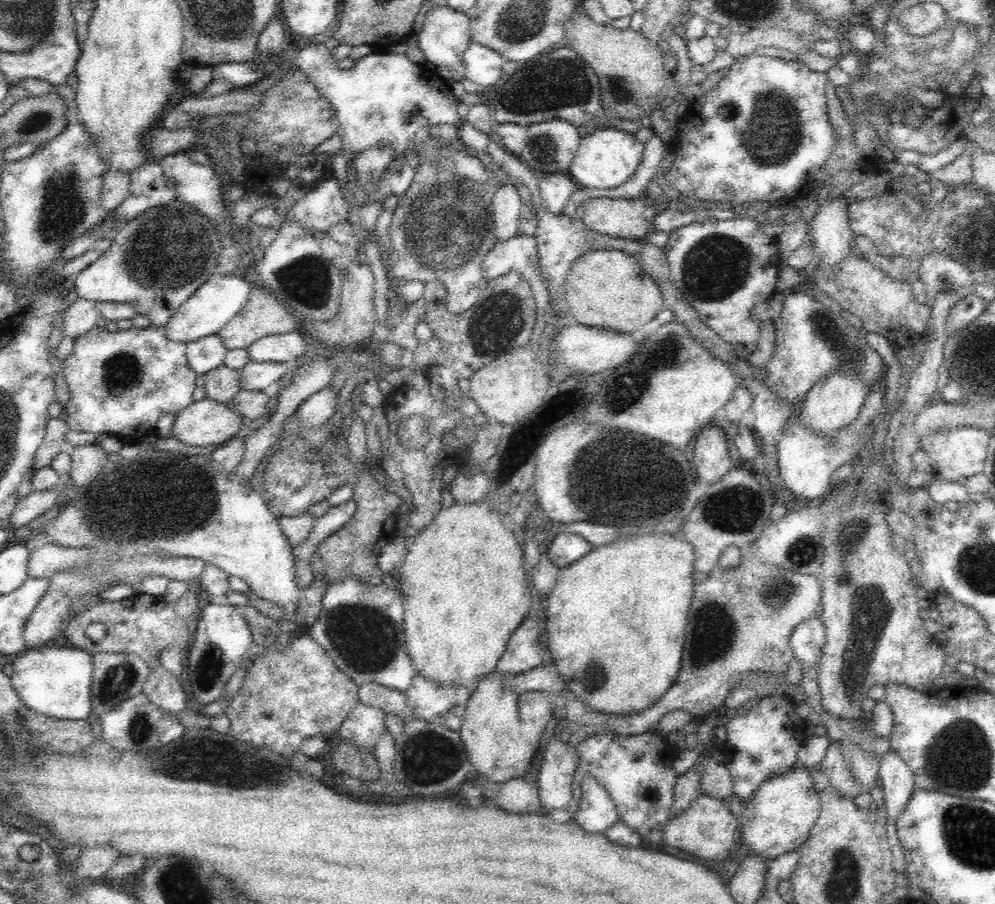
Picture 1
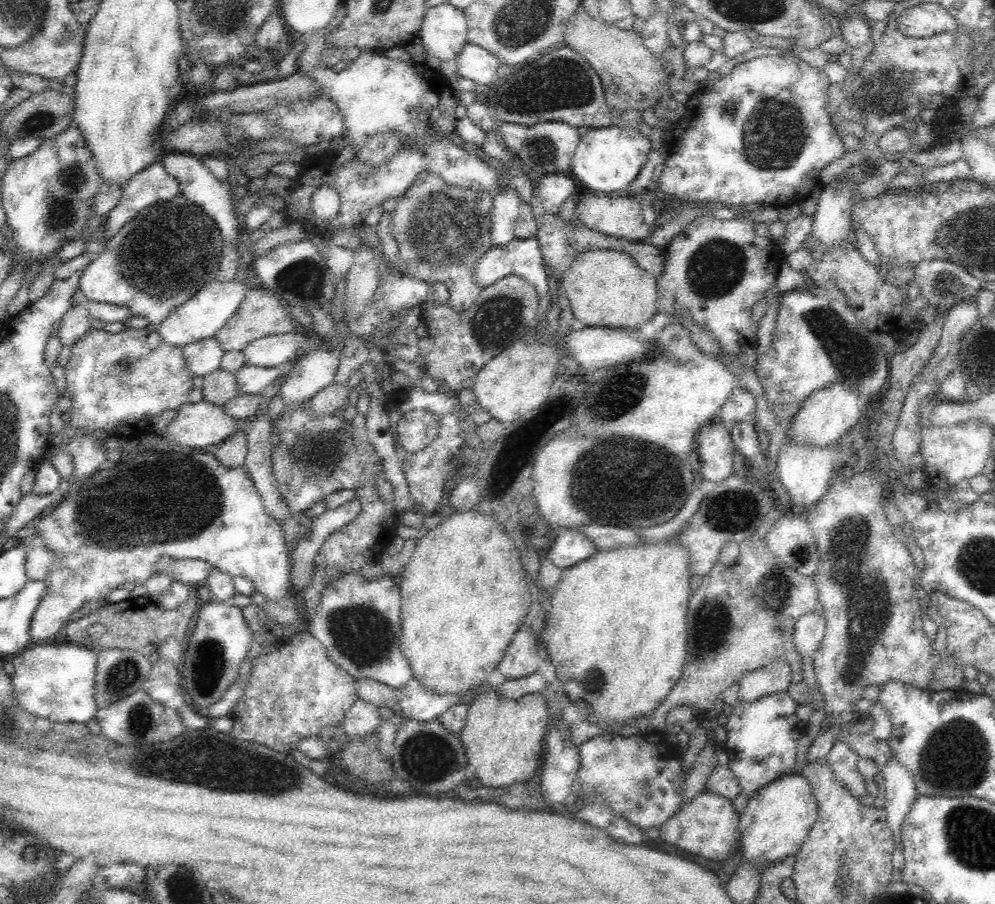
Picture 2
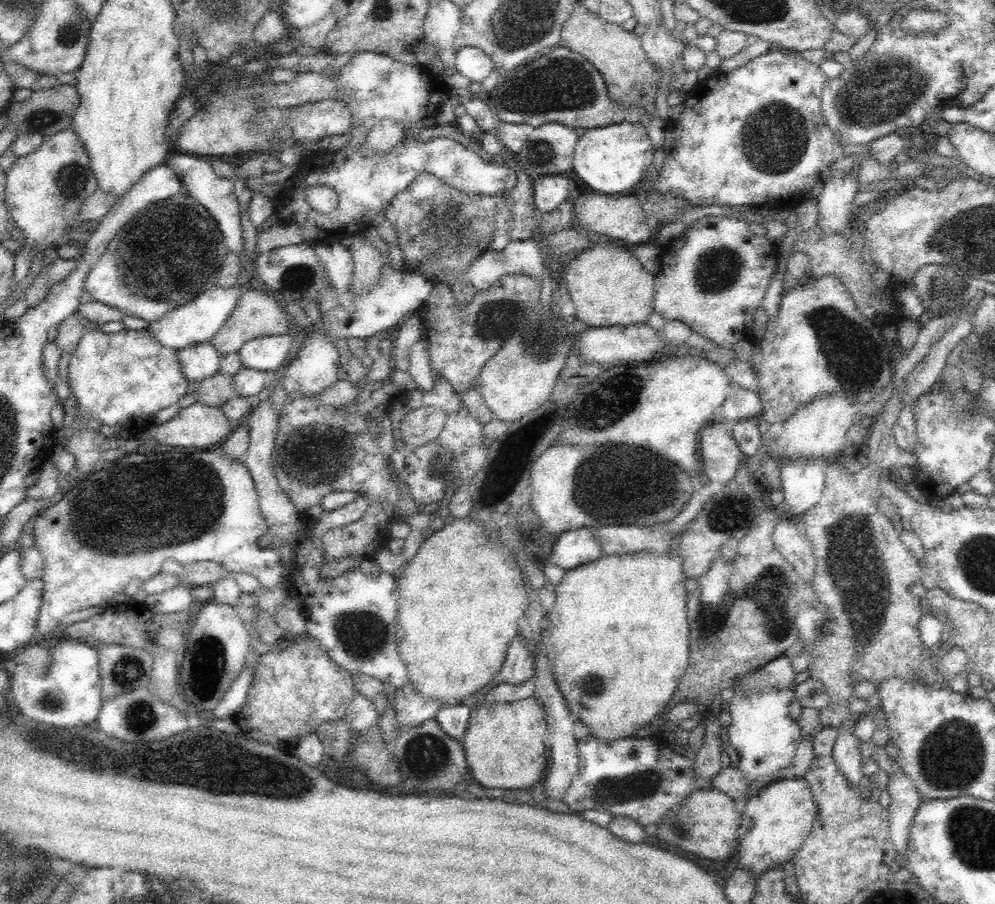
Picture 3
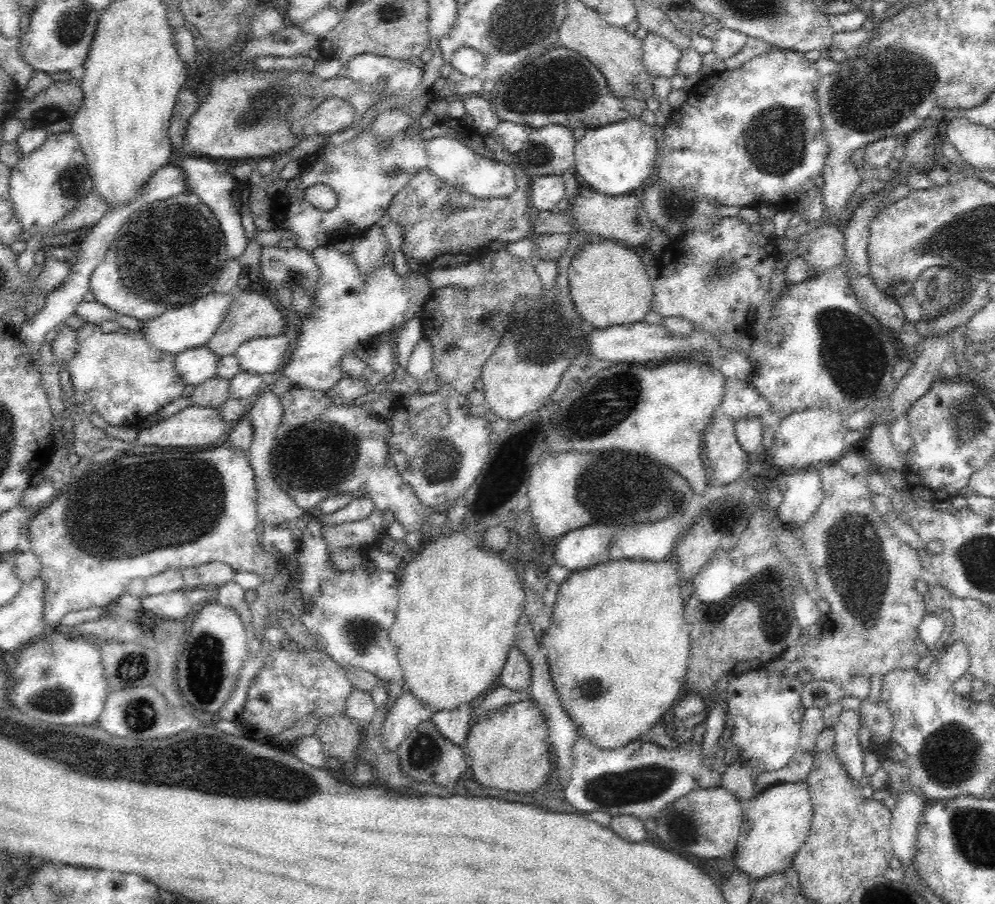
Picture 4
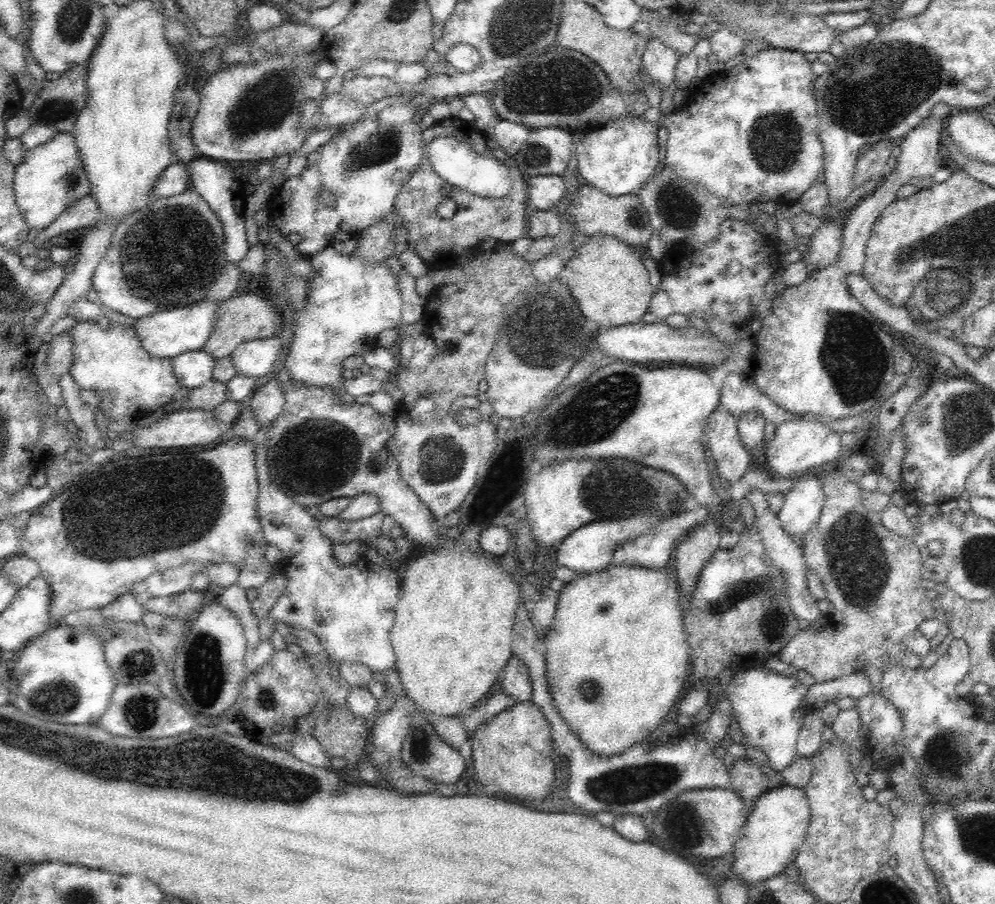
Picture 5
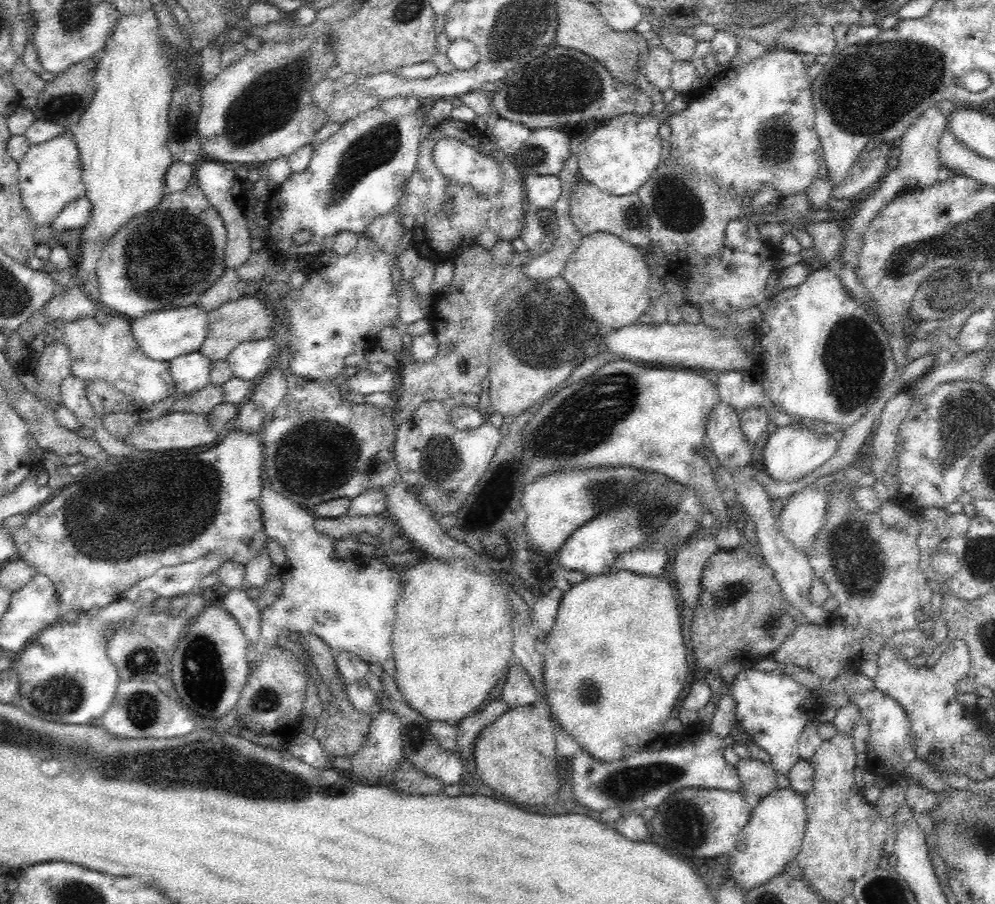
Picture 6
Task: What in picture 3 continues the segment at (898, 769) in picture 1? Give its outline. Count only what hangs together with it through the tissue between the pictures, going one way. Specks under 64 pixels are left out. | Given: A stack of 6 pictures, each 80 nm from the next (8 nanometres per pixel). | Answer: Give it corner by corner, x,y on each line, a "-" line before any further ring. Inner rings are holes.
901,770
889,776
888,792
890,804
888,811
889,837
897,853
905,856
908,847
908,832
912,818
922,804
912,779

